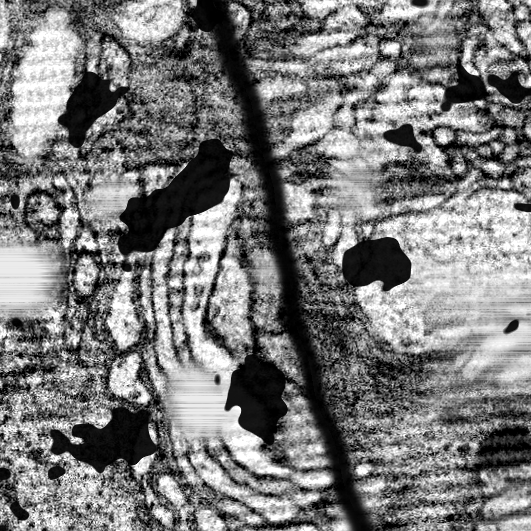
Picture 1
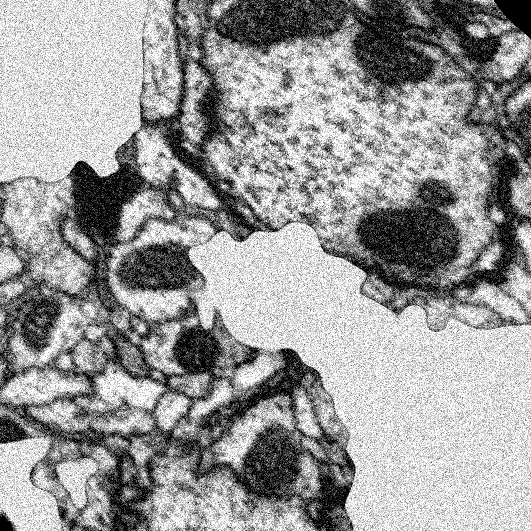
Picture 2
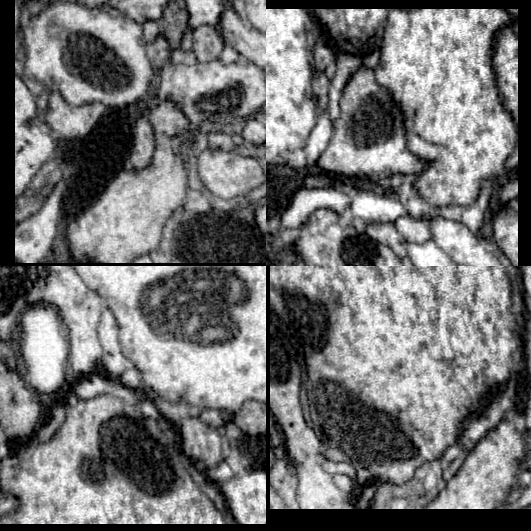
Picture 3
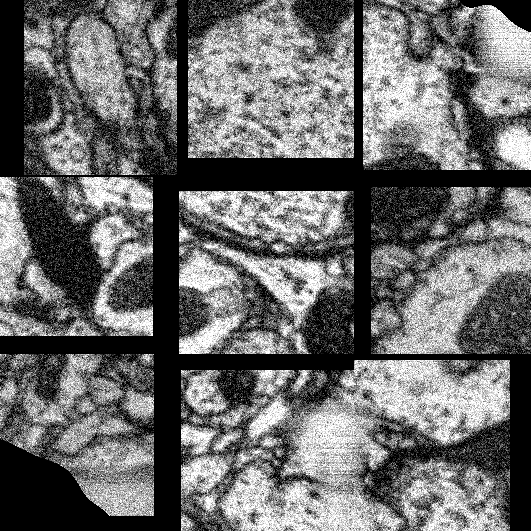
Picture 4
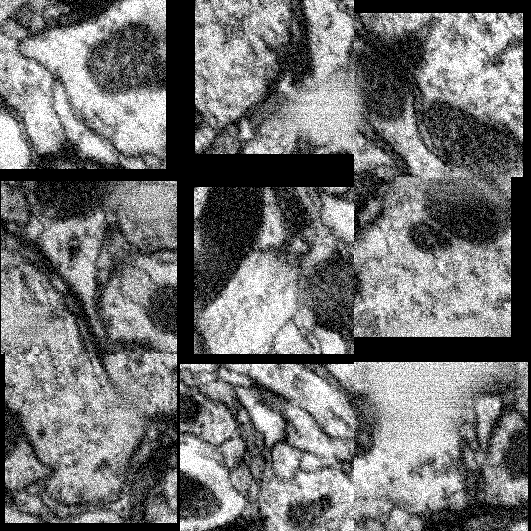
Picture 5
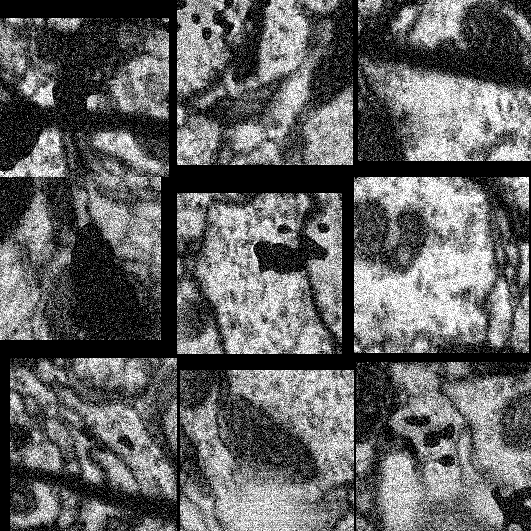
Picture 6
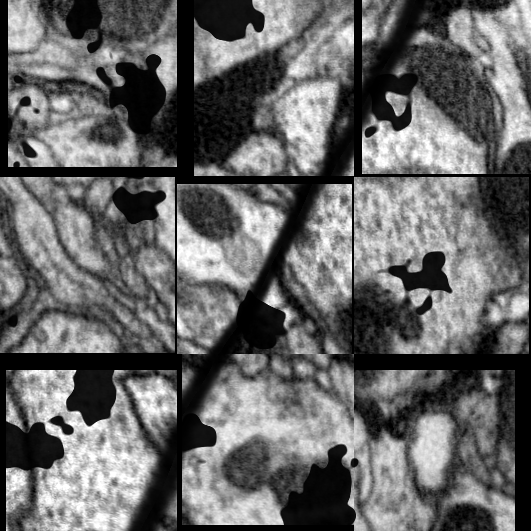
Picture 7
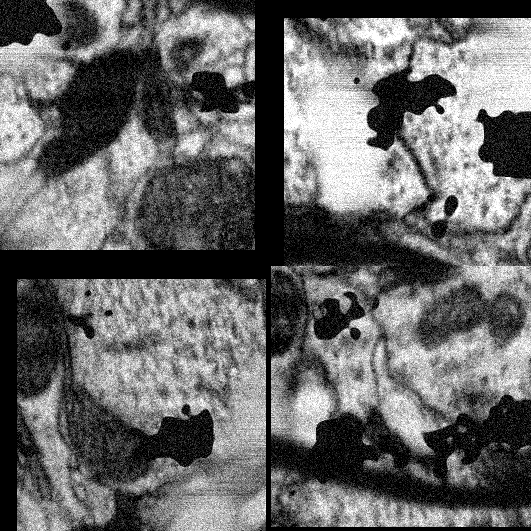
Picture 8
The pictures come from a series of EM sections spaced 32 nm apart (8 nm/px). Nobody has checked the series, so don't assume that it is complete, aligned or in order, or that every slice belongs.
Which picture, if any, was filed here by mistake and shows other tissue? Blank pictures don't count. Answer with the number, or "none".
1

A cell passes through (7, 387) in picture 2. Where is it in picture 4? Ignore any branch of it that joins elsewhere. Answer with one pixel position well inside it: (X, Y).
(109, 420)

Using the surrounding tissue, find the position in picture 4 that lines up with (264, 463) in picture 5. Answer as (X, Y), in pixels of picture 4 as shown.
(116, 370)

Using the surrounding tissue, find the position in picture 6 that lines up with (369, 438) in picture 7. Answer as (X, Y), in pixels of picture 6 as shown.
(466, 497)

